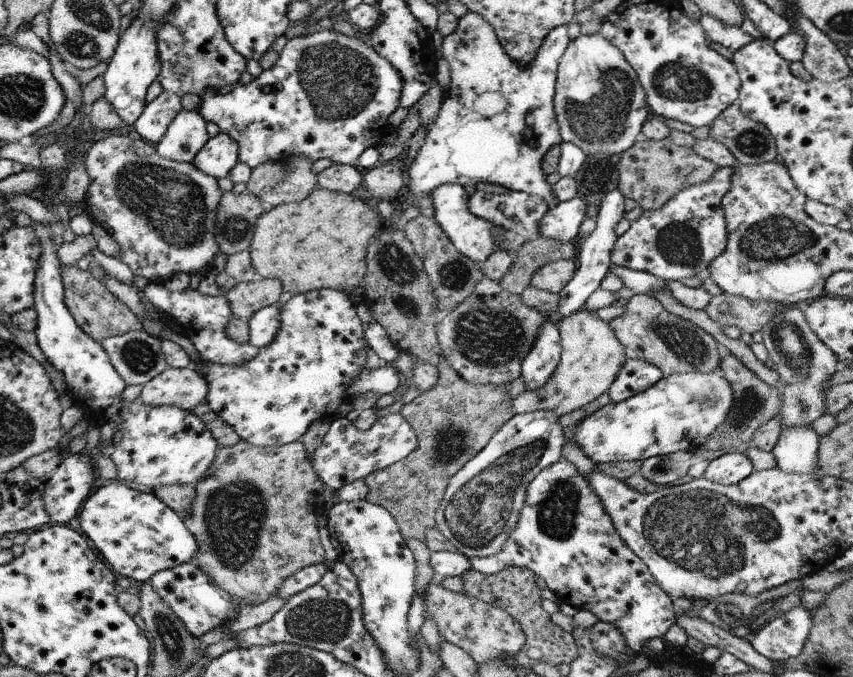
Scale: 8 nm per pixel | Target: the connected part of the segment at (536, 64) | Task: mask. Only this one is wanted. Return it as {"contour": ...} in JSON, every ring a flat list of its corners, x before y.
{"contour":[[467,11,458,19,455,30,444,36,440,44,441,58,449,64,449,88,442,92,444,97,441,108,431,126,427,128,423,144,405,171,404,191,394,202,398,223,387,223,386,226,400,226,403,222,400,212,407,206,405,200,411,202,415,198,429,196,429,192,435,186,445,183,459,184,462,187,479,182,500,184,508,190,521,191,541,198,547,204,547,209,556,205,551,185,547,184,546,175,541,172,541,159,551,146,562,142,553,112,553,95,557,78,557,61,565,52,569,41,566,25,553,28,543,38,533,62,521,66,505,54,491,24,485,22,479,14]]}

